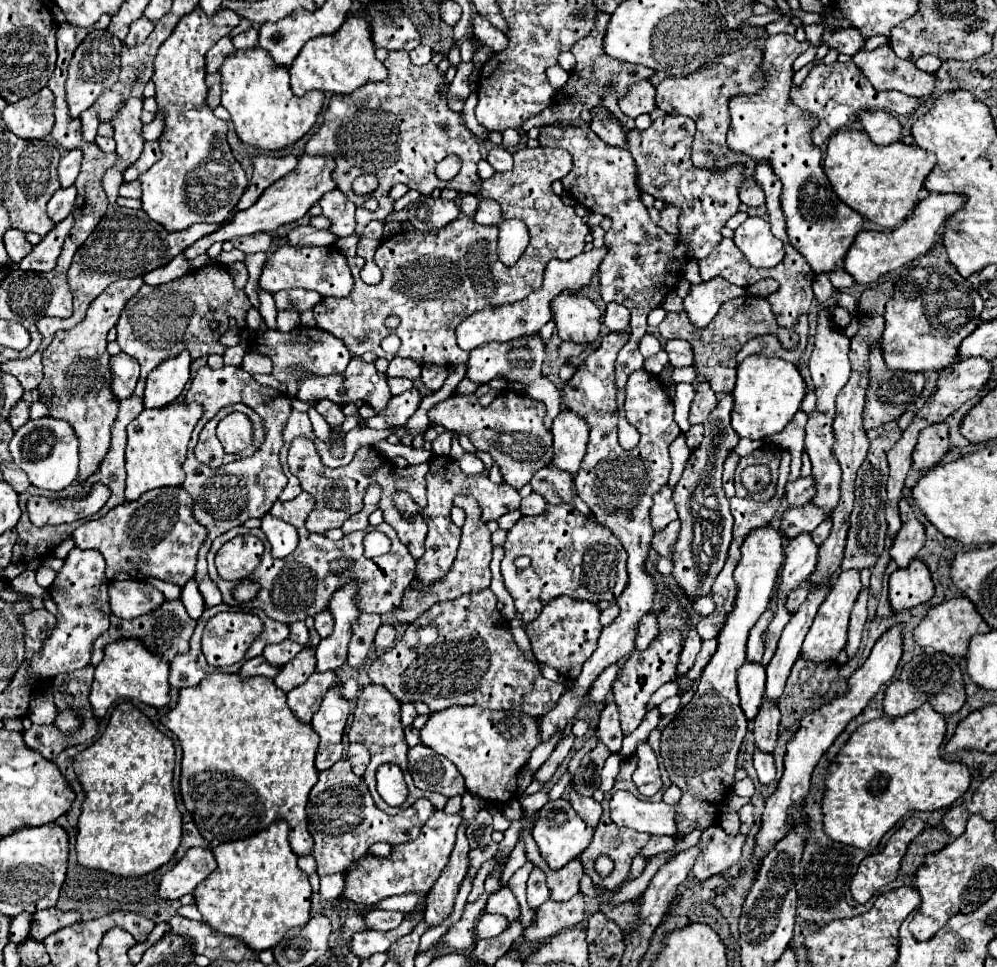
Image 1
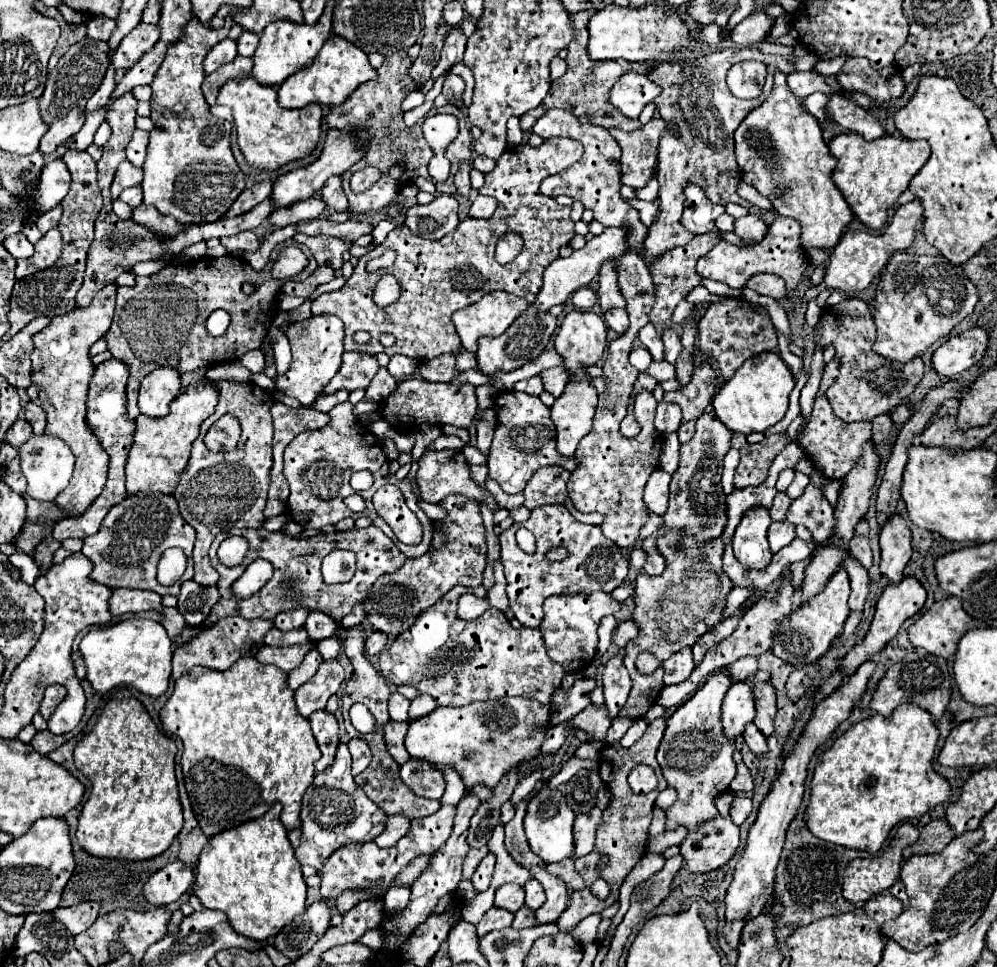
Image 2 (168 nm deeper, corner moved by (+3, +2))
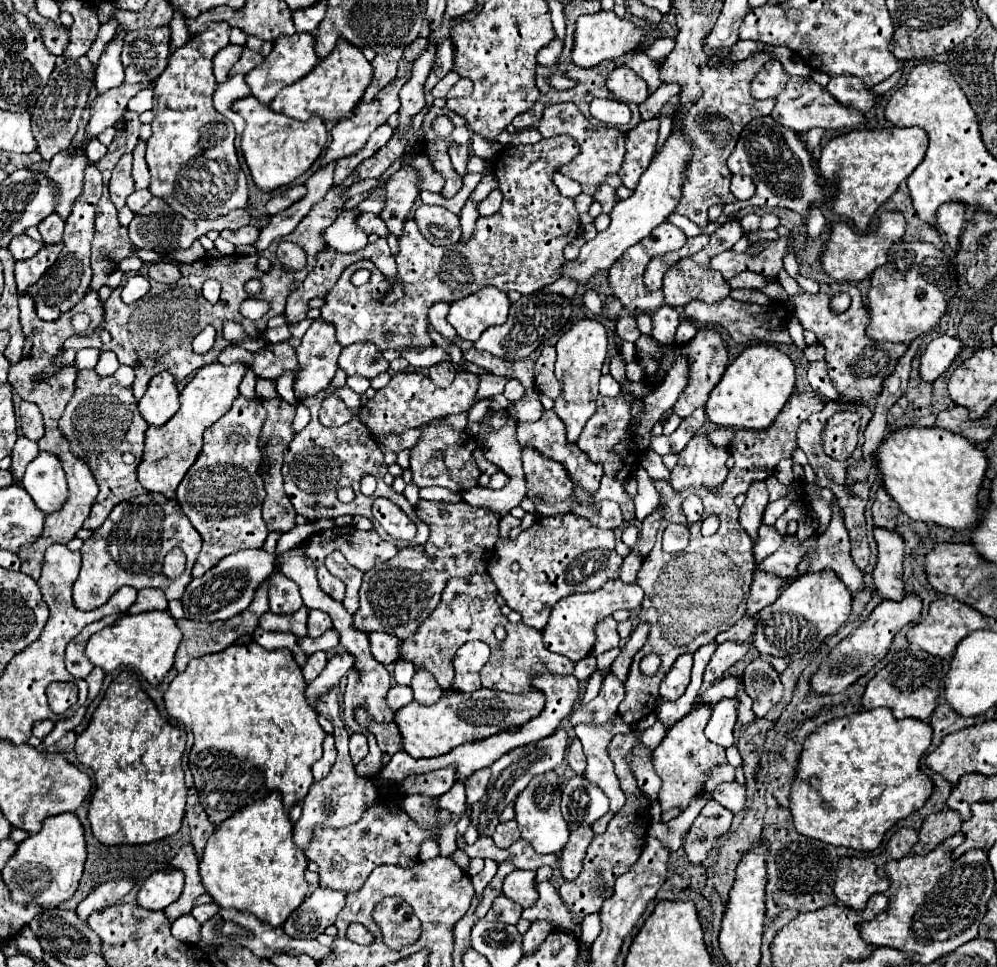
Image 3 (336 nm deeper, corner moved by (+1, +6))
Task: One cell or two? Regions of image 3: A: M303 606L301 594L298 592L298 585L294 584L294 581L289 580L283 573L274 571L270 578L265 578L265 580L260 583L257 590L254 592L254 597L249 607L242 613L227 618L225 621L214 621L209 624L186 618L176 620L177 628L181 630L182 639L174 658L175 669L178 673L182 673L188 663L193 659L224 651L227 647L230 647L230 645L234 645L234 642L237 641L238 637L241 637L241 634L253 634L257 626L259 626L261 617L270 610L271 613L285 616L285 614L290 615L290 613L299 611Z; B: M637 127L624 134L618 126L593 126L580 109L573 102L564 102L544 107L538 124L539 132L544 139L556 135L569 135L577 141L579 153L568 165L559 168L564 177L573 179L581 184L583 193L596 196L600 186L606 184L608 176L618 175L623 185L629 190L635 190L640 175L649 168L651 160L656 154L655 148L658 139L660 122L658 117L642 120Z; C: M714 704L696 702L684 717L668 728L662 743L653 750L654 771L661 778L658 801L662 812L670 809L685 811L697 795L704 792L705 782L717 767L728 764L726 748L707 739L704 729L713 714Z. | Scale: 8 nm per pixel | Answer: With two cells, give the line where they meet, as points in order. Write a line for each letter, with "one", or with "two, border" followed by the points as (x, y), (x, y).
A: two, border (270, 578), (268, 587), (270, 609)
B: two, border (626, 134), (624, 138), (625, 152), (618, 174)
C: one

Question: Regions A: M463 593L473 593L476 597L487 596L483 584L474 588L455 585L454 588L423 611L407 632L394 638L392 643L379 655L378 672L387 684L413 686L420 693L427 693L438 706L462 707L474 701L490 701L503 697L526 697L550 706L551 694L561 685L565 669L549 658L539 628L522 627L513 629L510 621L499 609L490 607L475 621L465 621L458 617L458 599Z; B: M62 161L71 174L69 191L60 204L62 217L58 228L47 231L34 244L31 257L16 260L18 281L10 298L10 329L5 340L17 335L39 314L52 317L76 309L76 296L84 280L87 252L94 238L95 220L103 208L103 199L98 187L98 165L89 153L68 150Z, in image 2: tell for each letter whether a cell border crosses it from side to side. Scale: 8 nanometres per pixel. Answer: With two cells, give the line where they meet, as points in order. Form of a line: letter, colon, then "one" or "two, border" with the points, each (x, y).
A: one
B: two, border (58, 227), (61, 235), (61, 251), (54, 265), (18, 280)

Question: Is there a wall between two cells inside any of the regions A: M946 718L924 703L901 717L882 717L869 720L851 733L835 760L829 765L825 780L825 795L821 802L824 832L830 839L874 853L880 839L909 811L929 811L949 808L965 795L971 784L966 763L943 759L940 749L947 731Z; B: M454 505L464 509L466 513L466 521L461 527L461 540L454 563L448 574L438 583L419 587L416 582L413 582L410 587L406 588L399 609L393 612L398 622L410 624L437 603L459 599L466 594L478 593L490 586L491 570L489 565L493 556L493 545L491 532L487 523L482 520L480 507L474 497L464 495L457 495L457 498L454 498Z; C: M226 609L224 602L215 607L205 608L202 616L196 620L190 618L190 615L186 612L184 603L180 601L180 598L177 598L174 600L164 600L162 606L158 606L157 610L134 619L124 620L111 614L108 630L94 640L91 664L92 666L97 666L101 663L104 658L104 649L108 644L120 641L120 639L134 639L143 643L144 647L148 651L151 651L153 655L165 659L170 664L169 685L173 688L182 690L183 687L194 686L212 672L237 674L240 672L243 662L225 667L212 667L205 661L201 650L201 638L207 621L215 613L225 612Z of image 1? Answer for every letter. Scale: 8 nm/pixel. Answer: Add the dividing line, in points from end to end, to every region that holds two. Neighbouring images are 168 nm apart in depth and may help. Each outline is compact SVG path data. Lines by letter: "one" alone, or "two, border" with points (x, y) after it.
A: one
B: one
C: two, border (197, 620), (190, 637), (189, 650), (178, 654), (170, 663)

